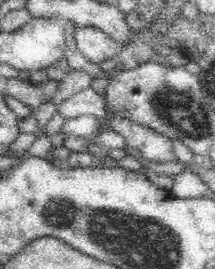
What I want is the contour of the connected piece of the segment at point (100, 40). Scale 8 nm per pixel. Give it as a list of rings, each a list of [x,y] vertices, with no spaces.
[[[95,26],[77,27],[74,36],[78,50],[87,60],[97,65],[115,58],[120,50],[119,44],[113,38]]]

